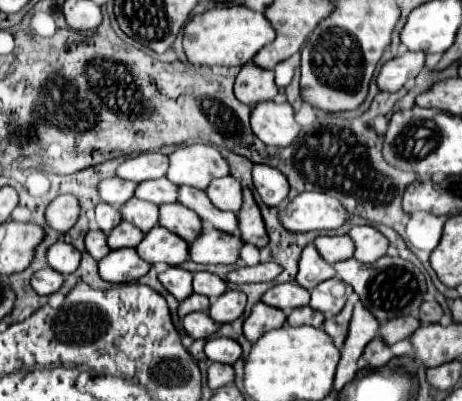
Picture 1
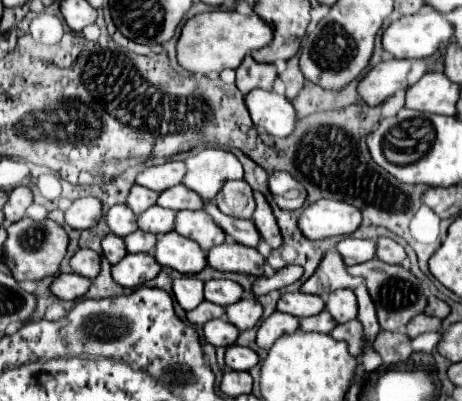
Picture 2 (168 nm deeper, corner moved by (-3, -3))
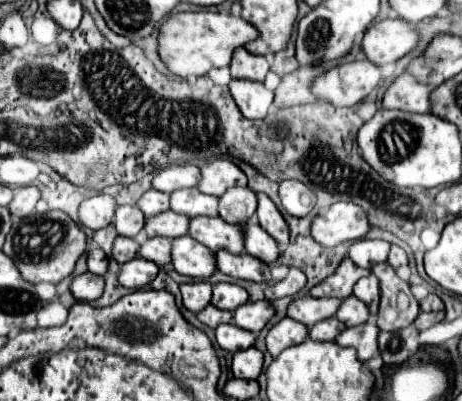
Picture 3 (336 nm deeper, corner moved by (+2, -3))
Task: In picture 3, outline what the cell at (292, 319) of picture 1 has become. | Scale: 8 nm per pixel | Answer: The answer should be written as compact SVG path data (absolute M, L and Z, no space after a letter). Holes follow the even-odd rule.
M327 318L317 322L315 326L309 328L309 338L311 340L335 340L335 336L343 330L345 326L339 324L337 318Z

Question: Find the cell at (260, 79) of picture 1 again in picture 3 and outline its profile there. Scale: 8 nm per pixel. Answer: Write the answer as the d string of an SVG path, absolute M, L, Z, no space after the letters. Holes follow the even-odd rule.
M237 48L231 60L231 78L263 82L269 72L269 62L265 56L251 56L245 48Z

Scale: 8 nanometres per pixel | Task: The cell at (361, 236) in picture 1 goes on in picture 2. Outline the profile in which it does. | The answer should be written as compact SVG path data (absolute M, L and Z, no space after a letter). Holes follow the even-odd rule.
M378 238L376 244L378 244L376 258L380 258L382 262L388 262L388 264L402 264L402 260L406 258L404 248L402 248L398 242L390 240L390 238Z

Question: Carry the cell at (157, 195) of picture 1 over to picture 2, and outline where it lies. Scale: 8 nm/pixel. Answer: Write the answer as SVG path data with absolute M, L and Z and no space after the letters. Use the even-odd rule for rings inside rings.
M178 184L174 188L168 188L160 194L158 204L170 210L200 210L200 204L204 204L202 196L186 188L184 184Z

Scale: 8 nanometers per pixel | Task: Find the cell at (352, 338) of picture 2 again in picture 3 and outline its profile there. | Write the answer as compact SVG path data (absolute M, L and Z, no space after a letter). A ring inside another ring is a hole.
M367 320L365 324L359 324L359 326L351 326L351 328L345 328L337 338L335 342L339 346L353 346L357 350L357 358L361 362L373 358L379 354L379 348L377 348L377 334L379 334L379 328L375 324L375 320Z

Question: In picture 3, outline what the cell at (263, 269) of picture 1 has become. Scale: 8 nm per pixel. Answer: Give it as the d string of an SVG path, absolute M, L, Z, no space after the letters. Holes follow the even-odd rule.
M289 268L289 274L281 280L281 282L275 282L271 286L265 288L265 298L267 300L275 300L275 298L281 298L281 296L291 296L291 294L297 294L303 286L305 286L305 276L303 272L299 272L299 268Z

